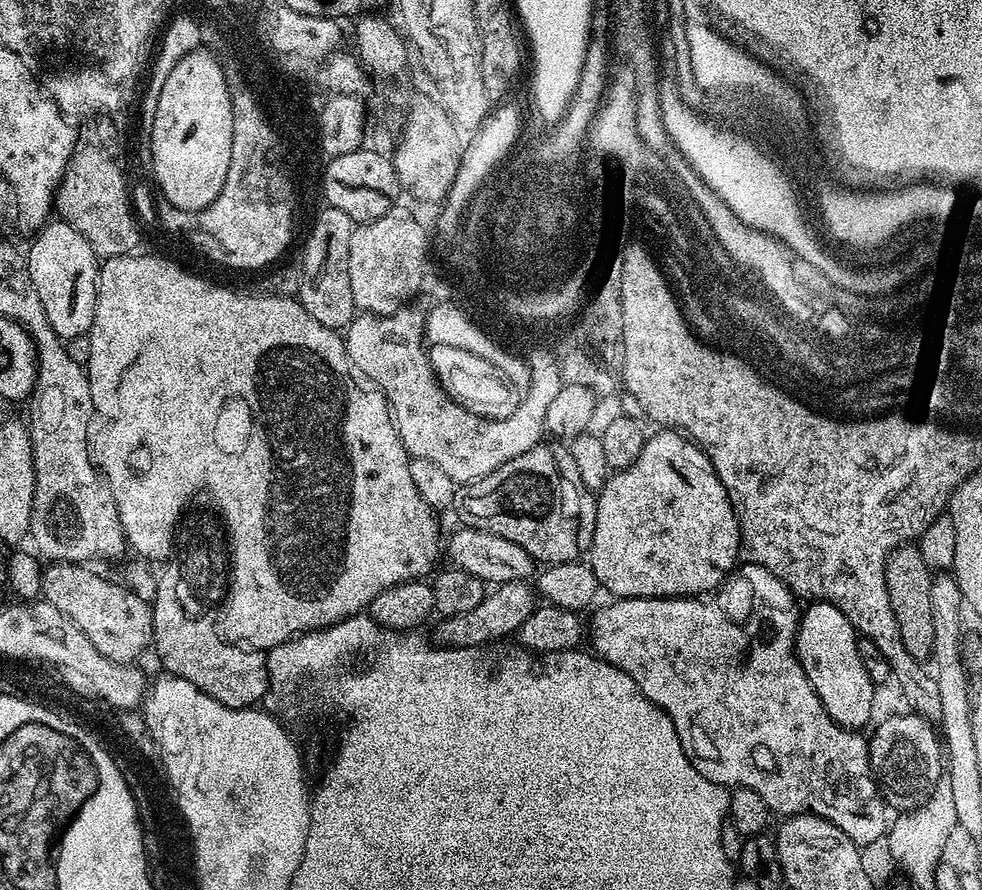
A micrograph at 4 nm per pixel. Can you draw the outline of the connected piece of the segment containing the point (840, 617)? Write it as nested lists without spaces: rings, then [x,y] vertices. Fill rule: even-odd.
[[[812,602],[807,607],[800,613],[800,625],[796,631],[796,656],[802,670],[806,670],[810,686],[814,686],[826,714],[830,714],[834,722],[844,728],[863,729],[863,724],[872,716],[878,688],[870,682],[862,658],[858,658],[858,633],[838,606]]]

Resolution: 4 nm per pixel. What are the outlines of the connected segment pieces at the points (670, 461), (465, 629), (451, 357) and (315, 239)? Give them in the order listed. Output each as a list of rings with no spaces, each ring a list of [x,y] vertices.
[[[656,430],[656,433],[649,435],[642,446],[642,454],[634,458],[630,466],[613,471],[608,477],[606,486],[600,489],[595,497],[596,521],[594,522],[594,538],[590,549],[590,567],[596,576],[597,585],[604,588],[616,598],[633,596],[634,598],[646,598],[654,600],[657,598],[673,598],[675,596],[706,596],[716,591],[723,585],[729,576],[733,575],[734,569],[740,560],[740,523],[736,517],[736,511],[732,509],[732,503],[728,497],[726,486],[718,478],[710,458],[694,440],[676,430]]]
[[[519,580],[497,584],[484,595],[478,606],[474,606],[474,610],[469,610],[467,614],[443,617],[430,636],[437,645],[445,648],[481,648],[484,644],[495,644],[511,637],[522,626],[522,622],[530,618],[537,606],[538,596],[531,583]]]
[[[444,344],[431,345],[428,357],[431,360],[431,368],[439,384],[446,390],[447,396],[458,402],[468,413],[478,414],[487,420],[501,420],[514,414],[520,405],[522,392],[492,362],[467,350]]]
[[[321,207],[322,210],[316,216],[316,225],[308,232],[308,241],[304,244],[304,265],[298,268],[300,274],[300,290],[298,299],[300,305],[310,313],[322,326],[330,326],[337,330],[347,329],[357,315],[358,309],[354,298],[351,296],[350,270],[350,238],[354,222],[342,210],[337,208]]]

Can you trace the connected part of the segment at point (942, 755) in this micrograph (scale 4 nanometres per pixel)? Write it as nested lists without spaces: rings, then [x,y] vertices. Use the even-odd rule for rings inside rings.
[[[907,715],[886,717],[877,726],[876,733],[870,736],[868,753],[872,763],[872,775],[878,778],[885,793],[920,798],[929,793],[941,778],[946,764],[946,752],[933,721],[924,716]]]

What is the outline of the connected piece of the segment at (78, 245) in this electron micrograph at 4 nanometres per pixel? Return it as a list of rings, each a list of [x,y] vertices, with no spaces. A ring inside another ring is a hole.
[[[63,222],[45,224],[31,240],[28,252],[26,248],[30,282],[34,282],[34,290],[38,290],[42,310],[46,310],[50,326],[54,326],[54,334],[58,334],[65,342],[70,338],[88,335],[96,309],[96,251],[90,246],[90,242],[86,242],[86,238],[82,238],[82,234],[78,234],[78,230],[74,230],[74,226]]]

